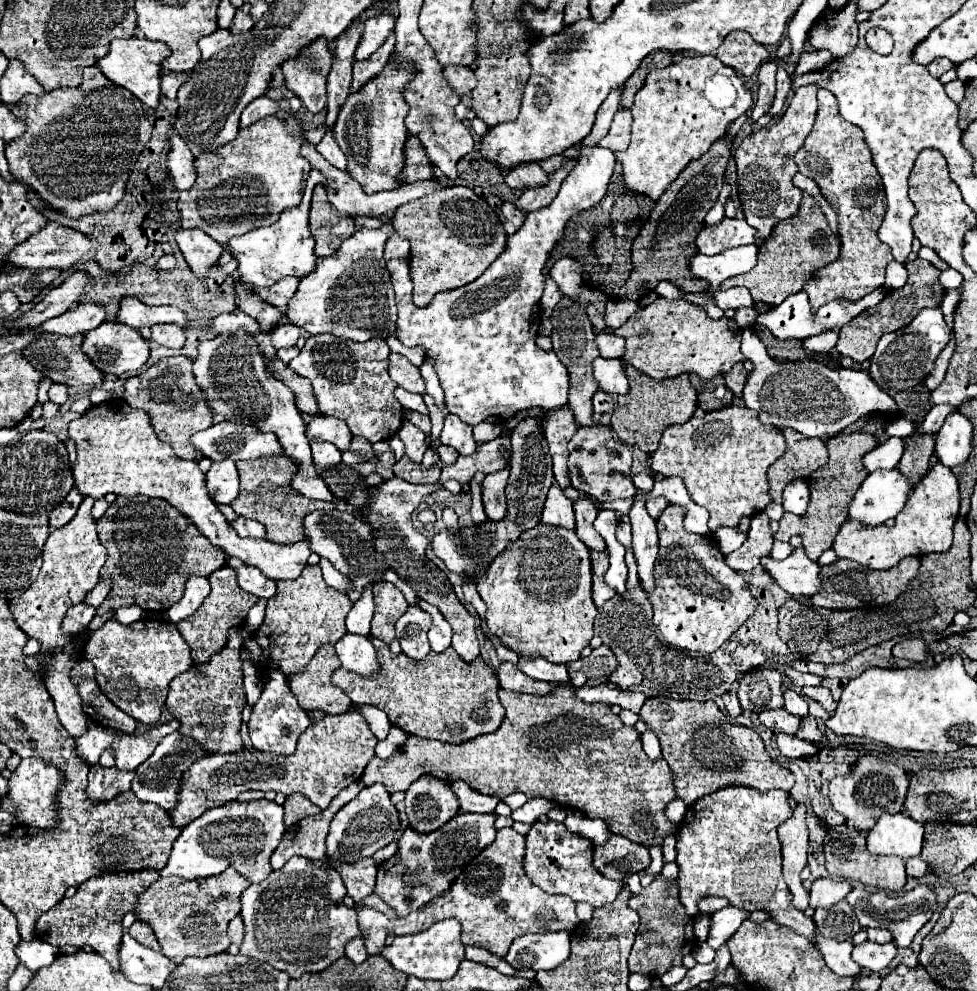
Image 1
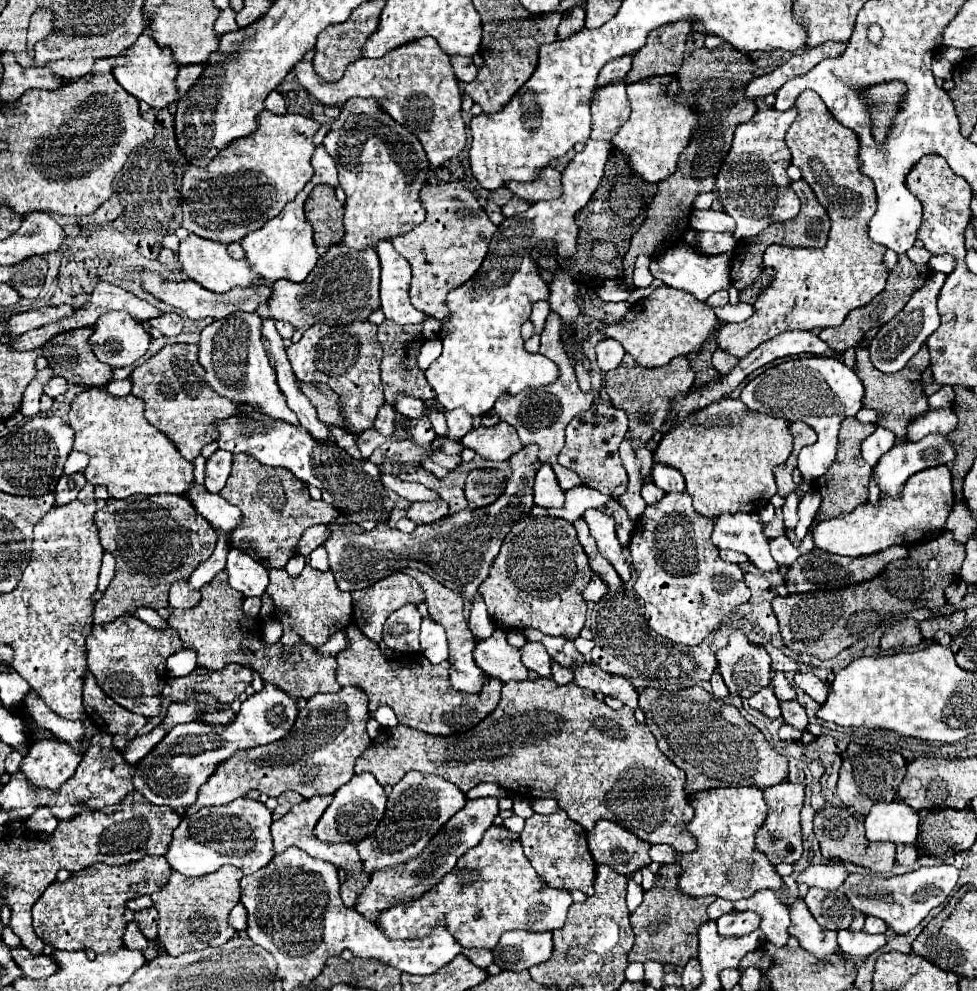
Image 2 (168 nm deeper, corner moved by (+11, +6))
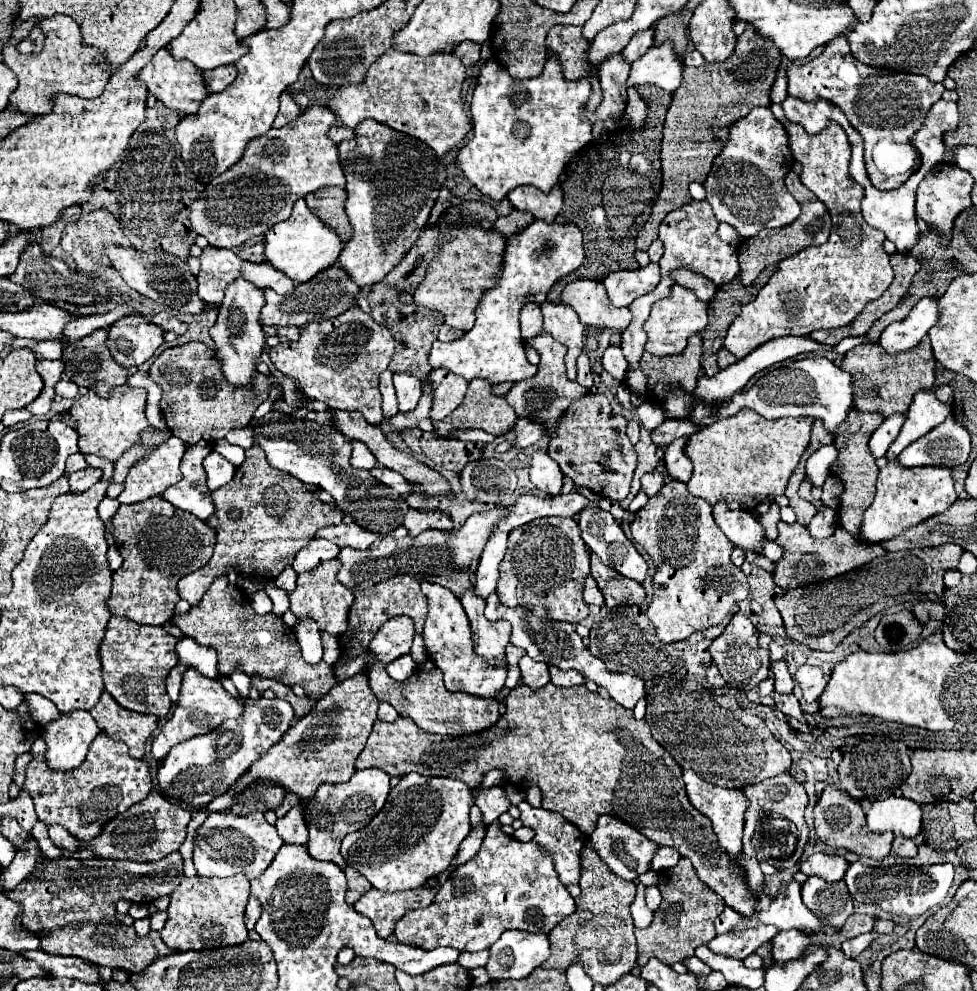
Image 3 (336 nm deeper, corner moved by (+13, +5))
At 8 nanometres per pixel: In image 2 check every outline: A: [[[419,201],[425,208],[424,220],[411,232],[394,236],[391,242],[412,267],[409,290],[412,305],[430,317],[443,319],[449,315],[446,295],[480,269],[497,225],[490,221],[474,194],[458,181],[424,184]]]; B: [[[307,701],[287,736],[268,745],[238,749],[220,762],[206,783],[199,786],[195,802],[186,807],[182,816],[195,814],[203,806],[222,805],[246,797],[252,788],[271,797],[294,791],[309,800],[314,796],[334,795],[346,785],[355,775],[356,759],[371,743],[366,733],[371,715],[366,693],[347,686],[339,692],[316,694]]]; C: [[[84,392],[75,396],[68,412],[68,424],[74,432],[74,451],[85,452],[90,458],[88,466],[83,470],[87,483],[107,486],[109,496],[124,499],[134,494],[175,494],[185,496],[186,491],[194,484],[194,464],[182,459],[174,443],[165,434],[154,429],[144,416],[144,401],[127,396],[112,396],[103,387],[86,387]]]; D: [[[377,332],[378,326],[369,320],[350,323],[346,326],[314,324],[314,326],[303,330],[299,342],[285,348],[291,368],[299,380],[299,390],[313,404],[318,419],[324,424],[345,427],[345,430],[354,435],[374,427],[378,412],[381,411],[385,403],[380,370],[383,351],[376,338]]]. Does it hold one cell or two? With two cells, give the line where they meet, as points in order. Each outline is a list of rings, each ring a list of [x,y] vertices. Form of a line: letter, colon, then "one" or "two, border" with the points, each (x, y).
A: one
B: one
C: one
D: two, border (299, 381), (314, 381), (327, 385), (338, 397), (338, 412), (345, 426)

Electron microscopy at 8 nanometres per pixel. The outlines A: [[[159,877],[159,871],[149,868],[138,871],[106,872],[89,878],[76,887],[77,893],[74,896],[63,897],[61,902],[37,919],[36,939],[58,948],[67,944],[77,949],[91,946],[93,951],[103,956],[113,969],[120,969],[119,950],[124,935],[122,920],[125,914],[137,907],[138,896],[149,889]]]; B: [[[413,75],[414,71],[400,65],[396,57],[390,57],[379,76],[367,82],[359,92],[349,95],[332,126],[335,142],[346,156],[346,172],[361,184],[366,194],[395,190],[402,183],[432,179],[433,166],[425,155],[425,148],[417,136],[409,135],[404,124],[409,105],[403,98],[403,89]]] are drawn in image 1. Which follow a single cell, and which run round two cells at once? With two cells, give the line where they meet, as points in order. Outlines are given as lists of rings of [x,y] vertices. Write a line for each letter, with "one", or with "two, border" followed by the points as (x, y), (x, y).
A: one
B: two, border (409, 135), (404, 146), (405, 162), (401, 171), (402, 182)

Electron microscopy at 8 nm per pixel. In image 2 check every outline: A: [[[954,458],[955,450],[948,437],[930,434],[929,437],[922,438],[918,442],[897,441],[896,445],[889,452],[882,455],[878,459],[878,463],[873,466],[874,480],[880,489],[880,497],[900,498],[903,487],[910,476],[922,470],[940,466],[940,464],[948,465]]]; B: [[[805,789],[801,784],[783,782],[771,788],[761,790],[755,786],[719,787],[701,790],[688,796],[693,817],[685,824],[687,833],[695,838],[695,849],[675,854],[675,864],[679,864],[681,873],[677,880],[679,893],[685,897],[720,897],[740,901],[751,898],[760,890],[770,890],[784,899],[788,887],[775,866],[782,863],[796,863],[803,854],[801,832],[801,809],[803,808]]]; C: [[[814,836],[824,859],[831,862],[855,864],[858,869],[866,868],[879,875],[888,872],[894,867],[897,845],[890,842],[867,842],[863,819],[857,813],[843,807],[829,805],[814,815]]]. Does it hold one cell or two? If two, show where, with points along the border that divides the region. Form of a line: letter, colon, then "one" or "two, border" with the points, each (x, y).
A: one
B: two, border (763, 790), (762, 795), (768, 806), (768, 813), (755, 832), (754, 843), (774, 866)
C: one

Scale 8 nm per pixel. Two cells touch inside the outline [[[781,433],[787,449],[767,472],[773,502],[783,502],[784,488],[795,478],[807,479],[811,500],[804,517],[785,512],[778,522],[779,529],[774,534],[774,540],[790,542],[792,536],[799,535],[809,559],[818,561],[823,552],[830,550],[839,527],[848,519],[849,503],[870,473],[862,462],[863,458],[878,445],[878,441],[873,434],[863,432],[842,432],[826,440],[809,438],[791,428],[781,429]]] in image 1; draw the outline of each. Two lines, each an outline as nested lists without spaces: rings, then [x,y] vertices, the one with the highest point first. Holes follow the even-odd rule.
[[[791,428],[781,429],[787,449],[768,469],[768,480],[773,502],[783,502],[785,486],[798,478],[806,478],[827,464],[829,453],[826,441],[809,438]]]
[[[842,432],[825,441],[829,453],[827,464],[807,477],[807,484],[811,489],[807,513],[804,517],[798,517],[794,513],[785,512],[778,522],[779,529],[774,534],[774,540],[781,542],[790,542],[790,538],[795,535],[801,536],[802,546],[813,561],[818,561],[823,552],[830,550],[839,527],[848,519],[849,503],[870,473],[862,462],[863,458],[878,445],[873,434],[863,432]]]

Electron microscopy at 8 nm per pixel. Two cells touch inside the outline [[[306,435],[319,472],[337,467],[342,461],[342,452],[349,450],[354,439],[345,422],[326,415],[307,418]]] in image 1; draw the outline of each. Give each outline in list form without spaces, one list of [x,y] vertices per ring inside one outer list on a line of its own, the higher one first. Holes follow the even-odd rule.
[[[316,415],[307,418],[306,435],[310,441],[313,439],[325,440],[342,452],[349,450],[354,436],[345,422],[333,416]]]
[[[313,439],[310,441],[310,447],[313,462],[319,472],[337,467],[342,461],[342,451],[328,441]]]

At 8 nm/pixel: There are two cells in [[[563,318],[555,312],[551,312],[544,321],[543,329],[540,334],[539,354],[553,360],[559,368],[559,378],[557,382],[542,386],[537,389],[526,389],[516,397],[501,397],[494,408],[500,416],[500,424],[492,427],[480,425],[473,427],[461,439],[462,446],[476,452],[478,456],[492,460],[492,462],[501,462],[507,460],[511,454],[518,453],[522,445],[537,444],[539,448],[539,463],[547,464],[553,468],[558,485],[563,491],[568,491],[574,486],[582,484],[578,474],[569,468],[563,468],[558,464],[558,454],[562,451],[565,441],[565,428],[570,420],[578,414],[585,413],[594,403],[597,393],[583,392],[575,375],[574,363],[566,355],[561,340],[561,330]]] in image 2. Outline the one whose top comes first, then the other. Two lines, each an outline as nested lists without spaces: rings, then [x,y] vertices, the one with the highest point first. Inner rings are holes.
[[[551,312],[547,316],[546,321],[544,321],[540,334],[539,354],[553,360],[558,366],[559,378],[557,382],[537,389],[523,390],[520,394],[516,394],[516,397],[501,397],[496,401],[494,408],[498,412],[501,422],[507,422],[515,429],[515,433],[518,433],[522,445],[538,445],[539,463],[552,467],[558,485],[560,485],[563,491],[568,491],[570,488],[574,488],[574,486],[579,486],[582,482],[578,474],[558,464],[558,454],[560,454],[562,447],[564,447],[565,428],[574,416],[585,413],[593,405],[597,393],[586,393],[583,392],[583,389],[579,388],[574,363],[563,349],[563,342],[561,340],[562,326],[563,318],[555,312]]]
[[[500,422],[492,427],[473,427],[461,439],[461,443],[464,448],[473,450],[478,456],[492,462],[505,461],[522,448],[518,433],[507,422]]]

